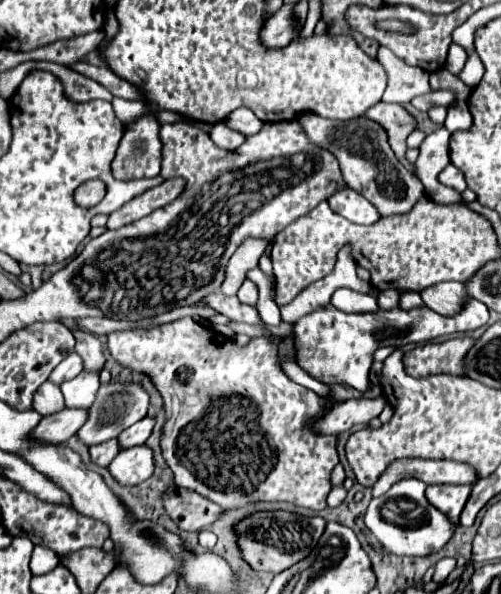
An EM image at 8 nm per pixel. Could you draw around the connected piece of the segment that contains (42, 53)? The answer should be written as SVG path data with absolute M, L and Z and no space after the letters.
M96 31L96 33L86 33L74 39L64 39L64 41L56 41L44 47L38 47L34 51L30 51L32 59L46 59L52 63L64 63L64 65L74 65L78 61L82 61L82 57L86 57L90 51L98 49L104 41L104 31Z

